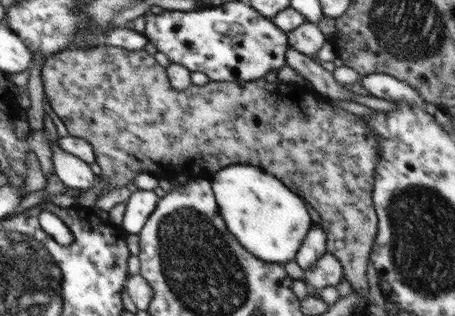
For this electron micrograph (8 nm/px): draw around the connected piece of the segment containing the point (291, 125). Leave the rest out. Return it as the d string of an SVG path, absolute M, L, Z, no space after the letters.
M101 45L100 47L90 48L88 50L72 50L63 51L60 53L52 54L45 59L42 70L41 79L45 88L45 94L47 96L50 107L60 120L66 126L70 135L80 137L87 140L96 154L96 162L102 168L102 174L99 175L100 179L96 179L96 183L89 189L86 189L82 194L76 198L76 203L82 207L89 209L96 208L96 198L104 196L107 192L110 192L113 188L126 186L129 182L138 176L141 172L148 172L148 168L152 170L152 160L148 158L142 158L140 160L140 168L128 168L128 138L134 138L134 152L140 150L140 142L144 142L144 150L146 146L150 146L150 150L154 150L154 142L158 144L160 150L154 150L162 156L162 160L166 164L162 164L162 170L170 172L174 177L185 173L192 179L209 177L215 172L218 172L221 168L230 166L232 164L244 164L250 166L256 166L263 169L266 173L272 174L278 177L285 185L287 185L292 192L302 197L305 202L308 202L312 208L316 209L316 212L320 214L321 226L326 233L327 239L327 253L332 254L338 258L340 264L343 266L344 276L346 280L351 284L354 290L364 295L364 298L368 298L368 279L366 278L366 268L368 268L368 260L372 253L372 248L375 240L375 236L378 232L378 218L376 207L373 205L371 199L372 191L374 188L374 168L376 168L376 162L378 162L378 156L380 156L380 141L379 136L366 125L366 119L360 116L355 116L346 110L336 108L336 104L332 104L332 99L326 98L326 96L318 93L316 90L308 91L302 90L298 85L293 83L284 83L282 81L268 82L264 77L251 80L251 81L209 81L202 86L194 85L193 83L182 89L172 89L172 83L168 81L168 73L166 73L166 67L162 67L154 55L148 53L145 49L138 50L136 52L130 52L124 48L110 47Z

